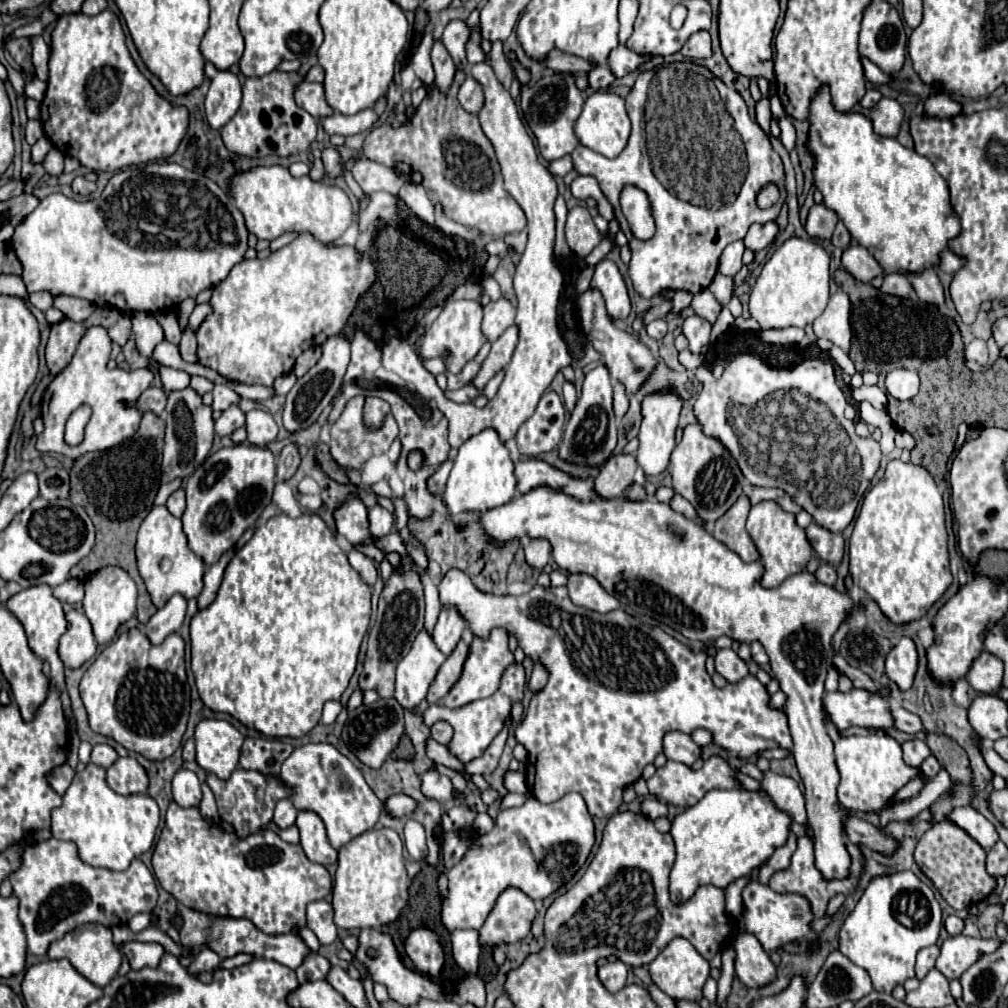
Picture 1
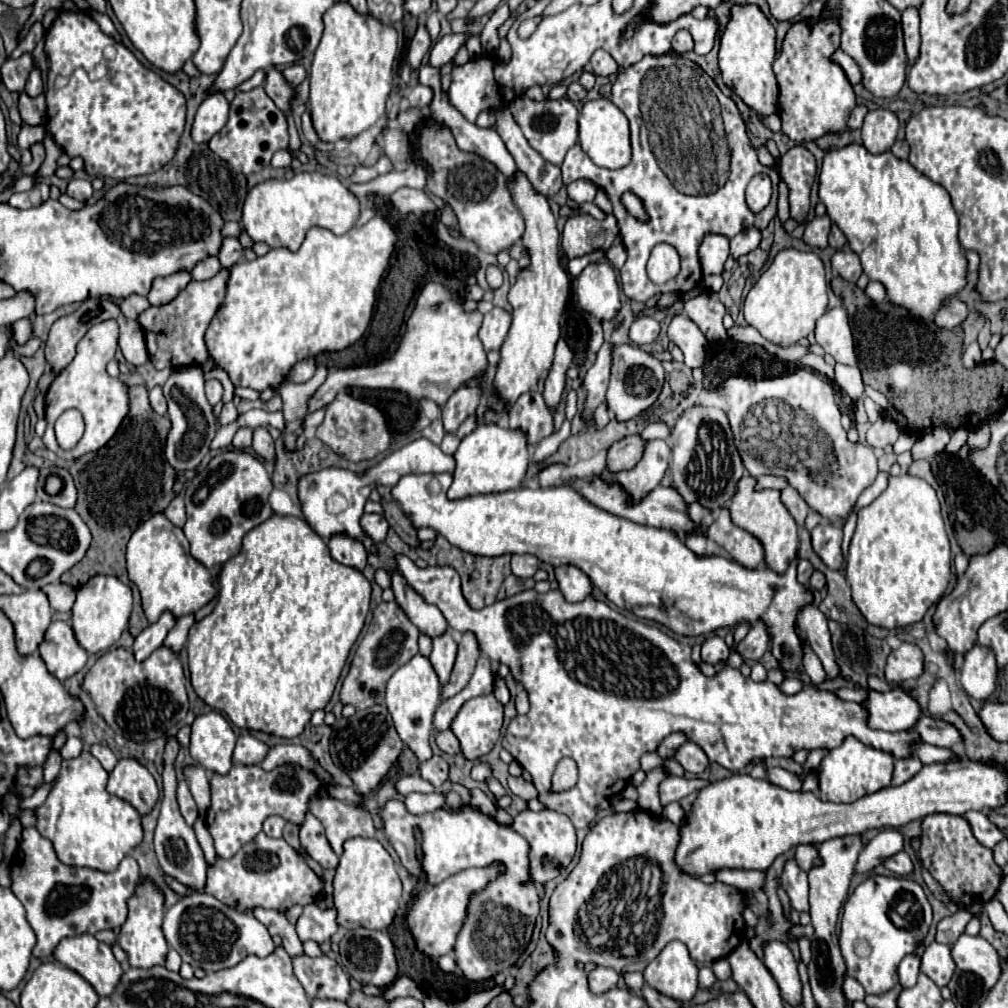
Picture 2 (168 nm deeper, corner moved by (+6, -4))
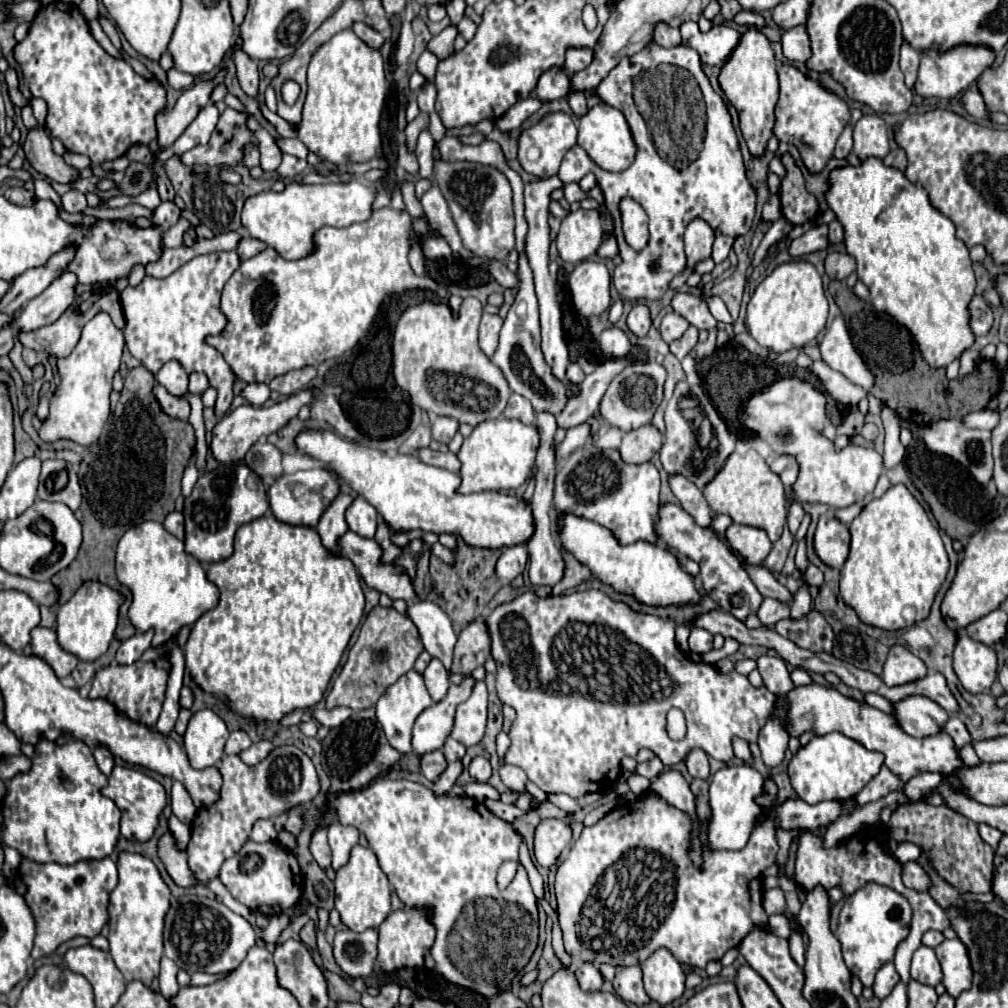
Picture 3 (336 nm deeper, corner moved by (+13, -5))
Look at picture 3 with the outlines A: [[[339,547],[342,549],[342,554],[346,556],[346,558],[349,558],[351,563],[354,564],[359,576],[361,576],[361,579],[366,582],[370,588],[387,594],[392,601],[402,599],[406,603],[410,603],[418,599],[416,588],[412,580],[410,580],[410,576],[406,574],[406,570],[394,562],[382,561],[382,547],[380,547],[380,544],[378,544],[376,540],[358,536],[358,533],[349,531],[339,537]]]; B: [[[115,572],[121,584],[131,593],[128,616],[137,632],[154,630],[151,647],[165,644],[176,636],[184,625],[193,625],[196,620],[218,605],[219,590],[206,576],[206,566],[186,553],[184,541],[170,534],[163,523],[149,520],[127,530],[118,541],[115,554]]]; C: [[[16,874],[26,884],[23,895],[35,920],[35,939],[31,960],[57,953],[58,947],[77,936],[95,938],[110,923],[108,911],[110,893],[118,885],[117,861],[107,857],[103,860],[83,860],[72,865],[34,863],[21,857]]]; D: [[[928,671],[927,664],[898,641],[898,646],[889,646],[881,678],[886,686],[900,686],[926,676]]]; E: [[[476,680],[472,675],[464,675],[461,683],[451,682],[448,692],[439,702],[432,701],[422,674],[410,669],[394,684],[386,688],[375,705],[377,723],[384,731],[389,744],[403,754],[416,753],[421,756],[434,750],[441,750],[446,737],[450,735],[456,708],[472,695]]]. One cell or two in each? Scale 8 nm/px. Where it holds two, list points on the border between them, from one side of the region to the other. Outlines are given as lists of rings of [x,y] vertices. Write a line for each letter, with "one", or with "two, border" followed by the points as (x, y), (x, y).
A: one
B: one
C: one
D: one
E: two, border (435, 703), (428, 706), (414, 720), (411, 732), (413, 752)

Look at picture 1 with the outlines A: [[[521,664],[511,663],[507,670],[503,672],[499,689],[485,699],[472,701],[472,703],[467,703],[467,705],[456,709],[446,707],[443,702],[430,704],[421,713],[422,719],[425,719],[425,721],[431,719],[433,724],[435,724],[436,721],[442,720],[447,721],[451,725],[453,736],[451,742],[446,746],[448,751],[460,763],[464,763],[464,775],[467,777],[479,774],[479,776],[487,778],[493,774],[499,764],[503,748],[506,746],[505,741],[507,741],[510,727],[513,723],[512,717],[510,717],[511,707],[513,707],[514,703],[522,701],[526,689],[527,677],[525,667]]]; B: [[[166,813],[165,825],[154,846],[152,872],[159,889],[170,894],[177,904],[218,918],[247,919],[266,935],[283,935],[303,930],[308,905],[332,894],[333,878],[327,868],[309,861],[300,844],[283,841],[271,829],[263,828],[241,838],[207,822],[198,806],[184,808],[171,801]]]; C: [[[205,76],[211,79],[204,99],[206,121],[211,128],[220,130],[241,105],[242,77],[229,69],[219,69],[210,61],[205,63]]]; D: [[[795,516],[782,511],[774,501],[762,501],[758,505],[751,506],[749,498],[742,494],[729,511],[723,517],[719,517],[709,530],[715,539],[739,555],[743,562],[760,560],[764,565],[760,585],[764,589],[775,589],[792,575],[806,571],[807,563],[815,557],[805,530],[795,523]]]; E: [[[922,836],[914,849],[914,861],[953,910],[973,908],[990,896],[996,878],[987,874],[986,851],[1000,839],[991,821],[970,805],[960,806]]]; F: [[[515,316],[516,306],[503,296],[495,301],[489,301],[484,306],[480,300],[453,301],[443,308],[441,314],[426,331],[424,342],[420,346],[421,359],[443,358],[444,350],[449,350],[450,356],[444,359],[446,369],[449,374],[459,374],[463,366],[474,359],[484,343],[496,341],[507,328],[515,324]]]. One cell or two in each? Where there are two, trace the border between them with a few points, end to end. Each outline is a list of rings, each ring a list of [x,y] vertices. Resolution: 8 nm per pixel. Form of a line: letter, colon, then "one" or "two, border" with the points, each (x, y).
A: two, border (509, 715), (482, 754), (464, 764)
B: one
C: one
D: two, border (751, 506), (747, 513), (745, 528), (756, 548), (759, 559)
E: two, border (946, 819), (962, 828), (985, 852)
F: two, border (483, 306), (481, 331), (488, 340)

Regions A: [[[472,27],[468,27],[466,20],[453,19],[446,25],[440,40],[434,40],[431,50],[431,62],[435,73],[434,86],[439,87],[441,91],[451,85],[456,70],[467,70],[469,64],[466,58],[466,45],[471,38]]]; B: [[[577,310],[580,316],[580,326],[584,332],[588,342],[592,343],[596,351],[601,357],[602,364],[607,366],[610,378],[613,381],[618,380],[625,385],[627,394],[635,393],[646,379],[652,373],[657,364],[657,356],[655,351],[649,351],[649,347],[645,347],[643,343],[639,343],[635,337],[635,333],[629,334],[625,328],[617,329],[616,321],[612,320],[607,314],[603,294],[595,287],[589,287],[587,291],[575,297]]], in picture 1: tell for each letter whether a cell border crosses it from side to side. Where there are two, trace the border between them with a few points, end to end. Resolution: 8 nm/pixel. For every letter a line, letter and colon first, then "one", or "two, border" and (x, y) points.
A: two, border (440, 39), (447, 53), (452, 58), (456, 69)
B: one

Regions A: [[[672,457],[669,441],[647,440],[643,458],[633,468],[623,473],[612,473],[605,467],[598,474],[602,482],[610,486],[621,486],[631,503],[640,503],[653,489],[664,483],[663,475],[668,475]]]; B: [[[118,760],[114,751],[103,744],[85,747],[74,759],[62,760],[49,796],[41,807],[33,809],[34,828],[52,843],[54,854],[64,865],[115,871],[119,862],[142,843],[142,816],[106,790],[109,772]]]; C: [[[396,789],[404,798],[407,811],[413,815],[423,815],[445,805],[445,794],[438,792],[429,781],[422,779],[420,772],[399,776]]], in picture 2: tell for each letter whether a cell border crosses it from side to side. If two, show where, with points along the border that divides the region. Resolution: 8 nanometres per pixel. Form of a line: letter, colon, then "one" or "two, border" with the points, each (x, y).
A: one
B: two, border (88, 747), (88, 751), (108, 772)
C: two, border (436, 791), (412, 791), (404, 796)

